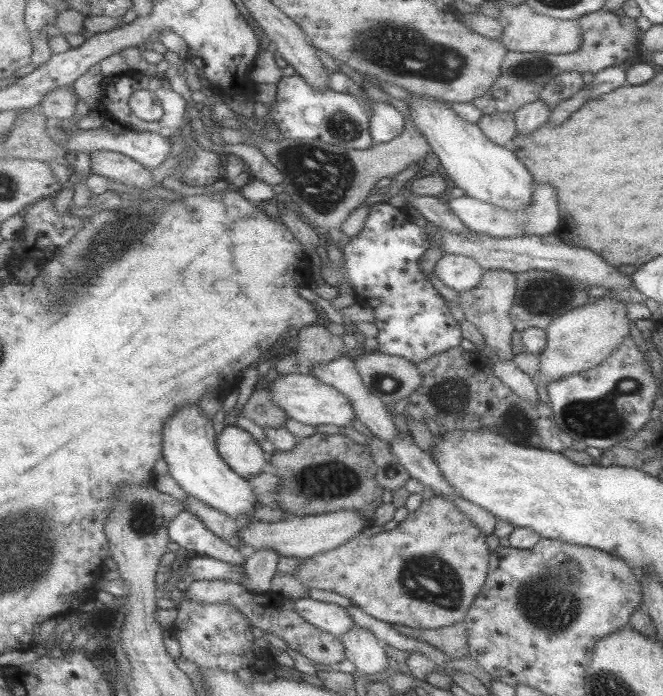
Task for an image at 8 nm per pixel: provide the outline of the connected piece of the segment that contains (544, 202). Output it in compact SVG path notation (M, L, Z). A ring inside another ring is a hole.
M539 186L533 196L533 202L526 209L516 211L498 207L493 203L470 197L467 194L462 197L450 198L449 205L471 230L495 238L558 234L557 230L561 224L559 196L553 186Z

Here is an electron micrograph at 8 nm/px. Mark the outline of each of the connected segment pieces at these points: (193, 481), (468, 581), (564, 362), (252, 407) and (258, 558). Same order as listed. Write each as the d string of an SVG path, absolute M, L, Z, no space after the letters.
M189 403L182 406L182 409L177 409L174 412L174 417L166 420L165 429L162 430L162 438L162 453L167 462L169 473L183 491L188 495L199 498L199 500L203 500L205 504L213 506L215 510L221 510L231 518L239 520L242 528L251 526L255 522L255 520L251 519L251 514L253 514L255 506L259 506L259 495L255 494L251 483L243 475L235 472L230 463L220 454L218 433L215 432L211 419L203 412L200 403Z
M436 495L432 499L424 500L416 511L409 513L408 517L403 522L400 522L392 531L384 531L371 537L361 533L357 538L347 541L344 545L335 548L335 550L329 550L329 552L323 552L323 554L317 554L317 556L303 559L303 564L299 566L296 577L298 581L309 589L331 590L331 592L345 596L353 604L359 605L363 610L366 610L367 614L384 620L383 622L389 622L389 624L405 624L405 626L423 628L423 630L441 628L465 621L470 612L471 605L478 600L479 593L482 592L483 587L486 585L491 570L490 560L492 553L488 540L488 536L471 519L467 519L467 515L463 513L463 510L459 510L459 507L453 501L445 499L444 496Z
M599 297L592 303L576 306L554 318L547 328L548 345L539 355L540 369L535 382L547 388L560 378L578 375L606 360L629 335L626 304L616 299Z
M259 390L251 394L241 414L252 420L262 428L286 426L287 419L290 417L280 406L272 400L269 390Z
M263 548L259 551L250 551L245 566L246 581L244 587L257 593L271 592L271 582L279 572L282 556L277 551Z

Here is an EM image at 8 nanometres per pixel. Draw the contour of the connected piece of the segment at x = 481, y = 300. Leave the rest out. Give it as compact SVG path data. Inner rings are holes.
M507 269L486 270L481 284L473 290L458 292L457 303L465 318L481 332L488 345L493 349L494 359L513 358L513 332L516 326L511 314L517 296L517 275Z

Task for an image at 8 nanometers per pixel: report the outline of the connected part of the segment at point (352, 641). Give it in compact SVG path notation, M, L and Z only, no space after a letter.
M357 627L350 633L343 634L340 639L346 646L347 659L357 668L357 674L370 677L390 668L392 651L366 627Z

